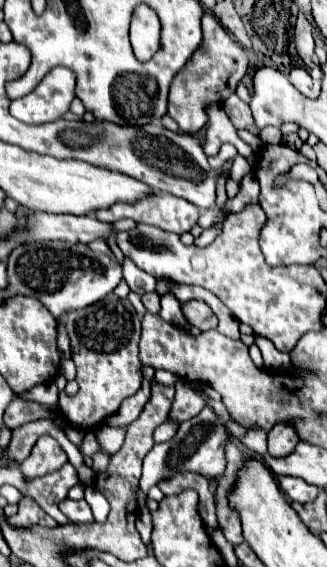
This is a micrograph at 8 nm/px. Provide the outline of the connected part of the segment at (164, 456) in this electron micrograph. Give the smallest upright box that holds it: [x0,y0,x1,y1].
[140,408,228,496]

